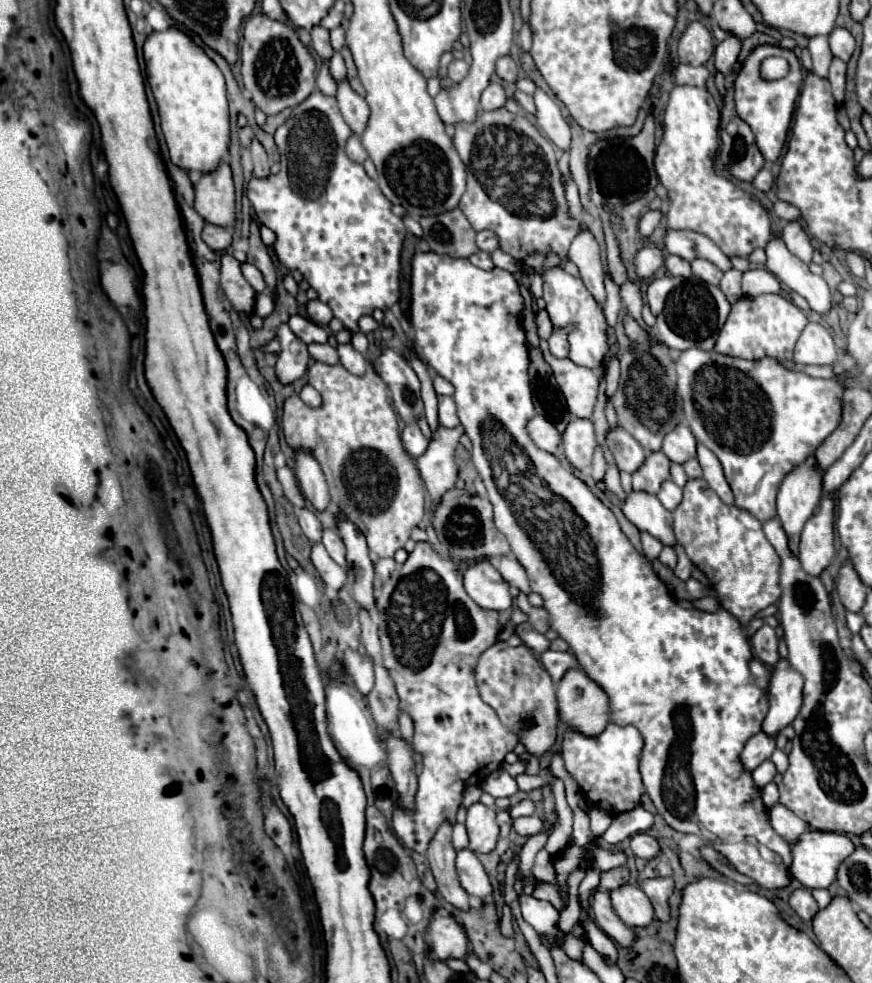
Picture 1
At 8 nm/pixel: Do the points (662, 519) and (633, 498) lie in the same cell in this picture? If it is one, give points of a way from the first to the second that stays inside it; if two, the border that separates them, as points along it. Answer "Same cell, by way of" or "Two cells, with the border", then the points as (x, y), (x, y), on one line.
Same cell, by way of (654, 508)

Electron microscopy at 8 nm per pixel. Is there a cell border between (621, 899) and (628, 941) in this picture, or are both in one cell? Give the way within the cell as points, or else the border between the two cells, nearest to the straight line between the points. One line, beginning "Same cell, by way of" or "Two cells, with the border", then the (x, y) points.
Two cells, with the border (609, 892), (616, 915), (626, 925), (634, 928)

